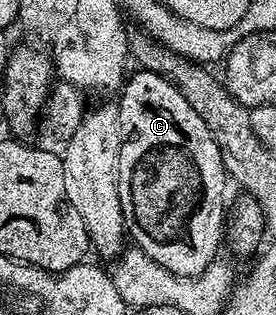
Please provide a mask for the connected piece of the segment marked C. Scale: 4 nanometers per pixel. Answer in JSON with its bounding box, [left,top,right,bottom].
[116,70,227,277]

